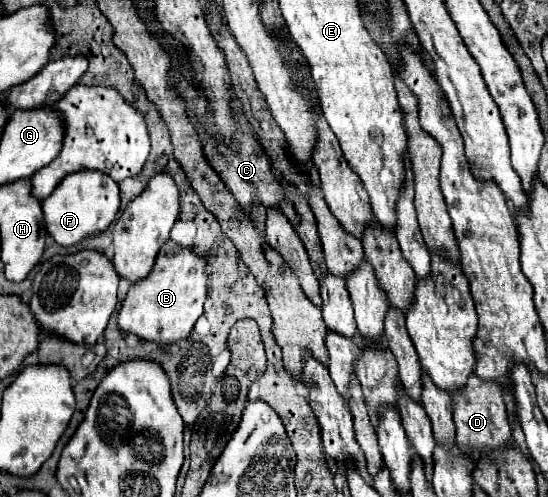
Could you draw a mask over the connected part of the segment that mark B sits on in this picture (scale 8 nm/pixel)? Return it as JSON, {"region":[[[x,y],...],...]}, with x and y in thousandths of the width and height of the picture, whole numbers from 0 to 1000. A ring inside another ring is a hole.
{"region":[[[305,487],[286,515],[286,531],[272,551],[272,563],[257,563],[250,579],[235,579],[214,636],[217,664],[246,672],[261,688],[279,688],[290,700],[341,684],[356,648],[370,632],[370,608],[378,600],[374,535],[374,523],[352,503]]]}

